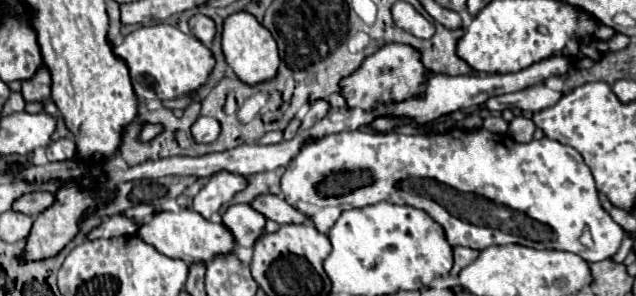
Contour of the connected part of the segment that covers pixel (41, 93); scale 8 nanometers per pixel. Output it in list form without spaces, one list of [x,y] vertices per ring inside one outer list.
[[[42,67],[34,75],[34,79],[22,83],[22,91],[20,93],[22,93],[22,97],[26,101],[40,101],[40,103],[44,103],[50,97],[50,83],[52,81],[48,79],[48,69]]]

